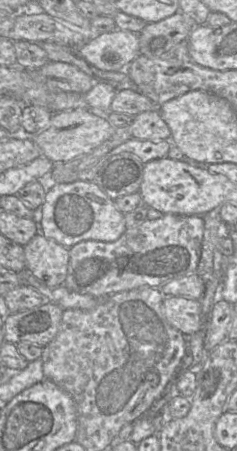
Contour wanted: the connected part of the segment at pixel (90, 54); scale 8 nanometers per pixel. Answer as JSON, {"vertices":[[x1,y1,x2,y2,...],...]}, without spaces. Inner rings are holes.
{"vertices":[[115,30,94,35,79,46,81,56,104,71,122,71,139,55,139,34]]}

